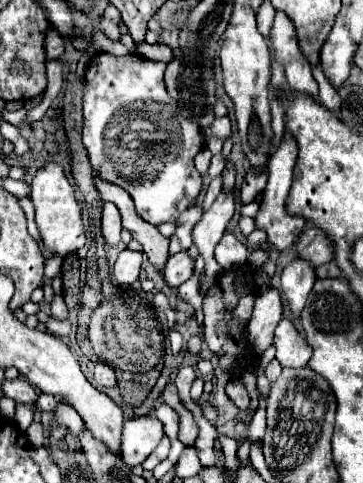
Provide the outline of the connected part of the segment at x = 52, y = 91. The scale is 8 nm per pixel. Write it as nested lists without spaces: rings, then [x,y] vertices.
[[[46,59],[46,77],[48,77],[48,87],[44,97],[40,99],[40,105],[36,109],[30,111],[30,121],[38,121],[46,115],[46,111],[50,109],[52,101],[58,99],[60,91],[62,91],[62,83],[64,83],[64,75],[62,75],[62,63],[56,59]]]

